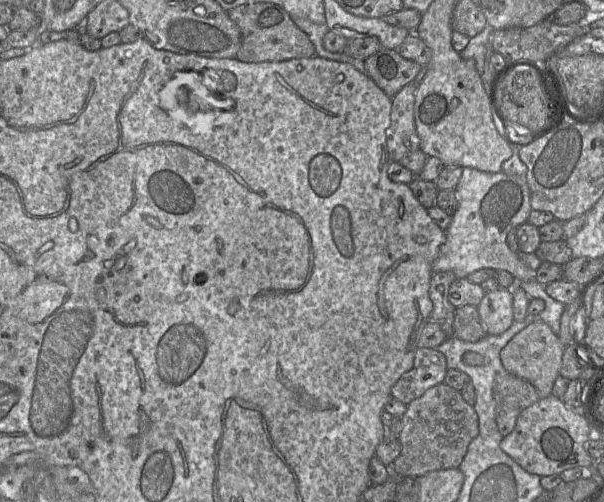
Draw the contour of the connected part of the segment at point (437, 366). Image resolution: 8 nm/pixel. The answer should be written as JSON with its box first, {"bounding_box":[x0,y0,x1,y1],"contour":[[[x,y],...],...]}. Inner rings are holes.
{"bounding_box":[392,348,447,405],"contour":[[[418,348],[413,368],[404,373],[392,387],[392,399],[408,405],[429,388],[443,383],[447,371],[444,354],[432,348]]]}

